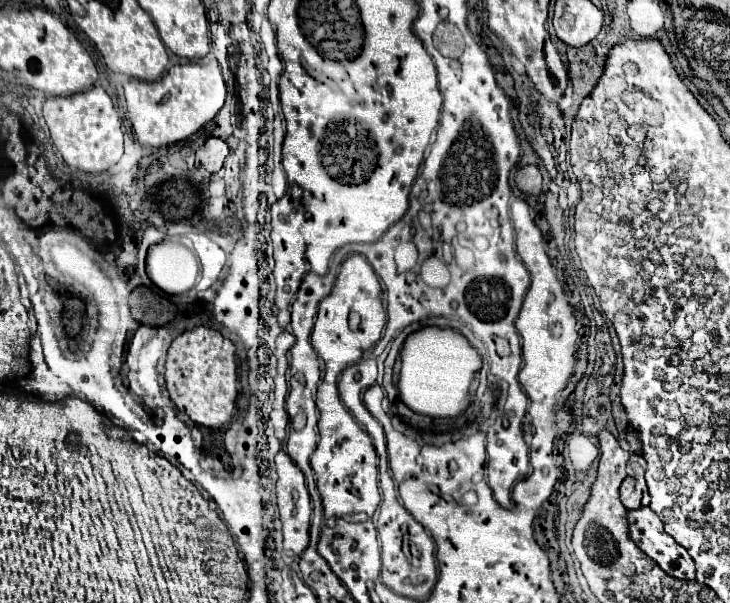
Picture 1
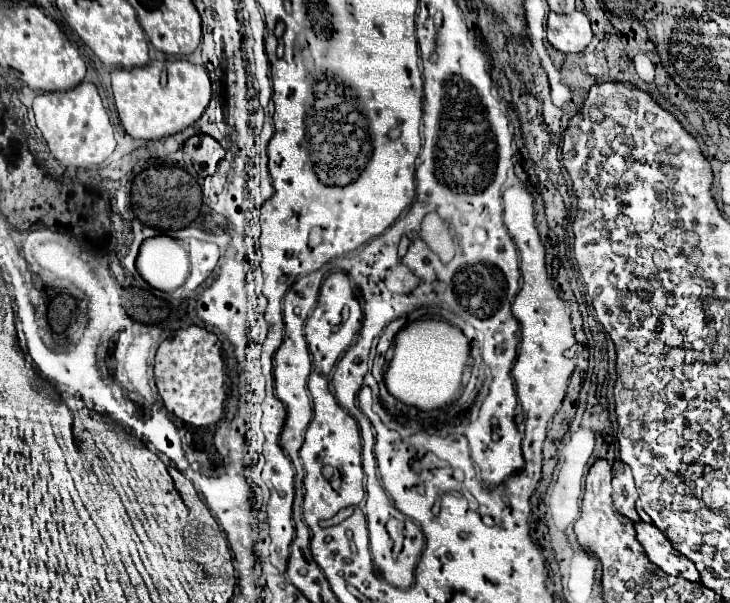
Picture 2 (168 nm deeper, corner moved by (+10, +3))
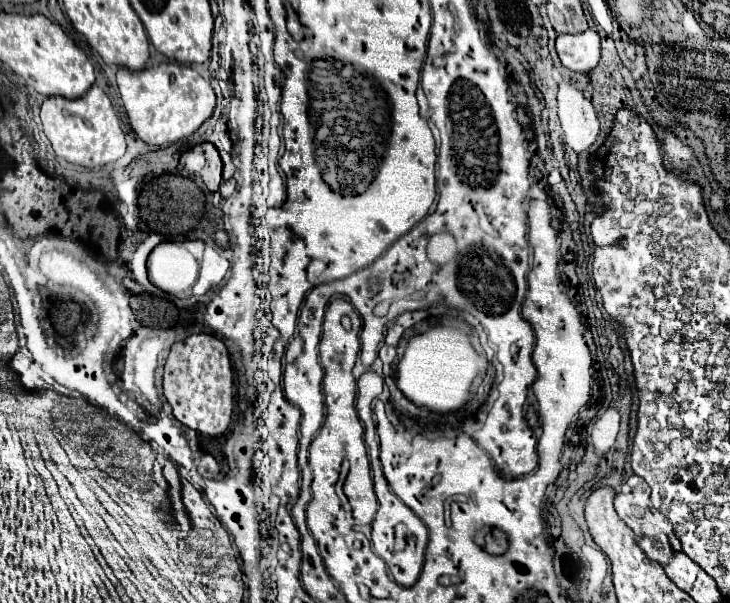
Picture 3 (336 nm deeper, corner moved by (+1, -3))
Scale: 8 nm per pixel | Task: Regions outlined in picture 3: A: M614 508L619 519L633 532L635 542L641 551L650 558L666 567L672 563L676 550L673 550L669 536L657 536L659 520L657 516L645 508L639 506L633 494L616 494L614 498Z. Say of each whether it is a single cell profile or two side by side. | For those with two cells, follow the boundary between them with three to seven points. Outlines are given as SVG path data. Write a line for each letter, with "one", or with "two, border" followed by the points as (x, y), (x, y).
A: one

